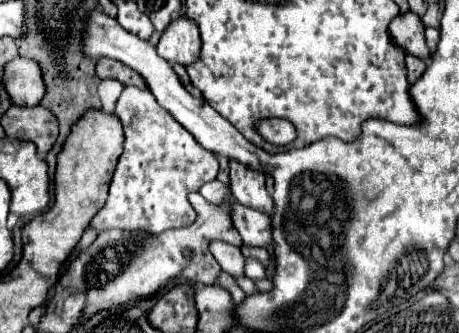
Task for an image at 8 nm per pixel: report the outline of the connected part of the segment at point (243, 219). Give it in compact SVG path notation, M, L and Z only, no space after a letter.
M231 201L229 215L231 215L235 229L243 237L243 245L251 245L251 247L269 247L271 245L273 229L271 229L269 215L265 215L261 211L253 211L237 201Z

